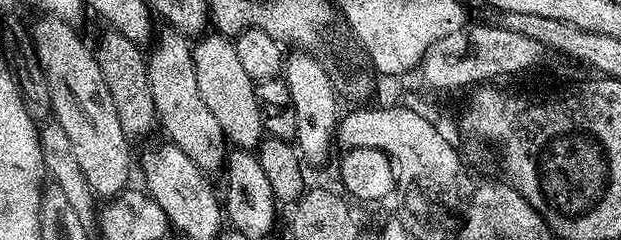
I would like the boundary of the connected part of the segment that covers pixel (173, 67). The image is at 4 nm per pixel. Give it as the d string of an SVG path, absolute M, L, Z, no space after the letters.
M170 27L163 29L162 33L160 30L156 34L152 42L153 50L147 53L146 67L159 129L169 136L166 138L171 144L179 147L183 155L187 155L187 159L195 162L205 174L213 175L216 169L218 172L222 168L227 156L223 127L219 127L215 115L211 115L207 103L203 103L203 95L199 95L199 83L195 83L195 65L190 42Z

